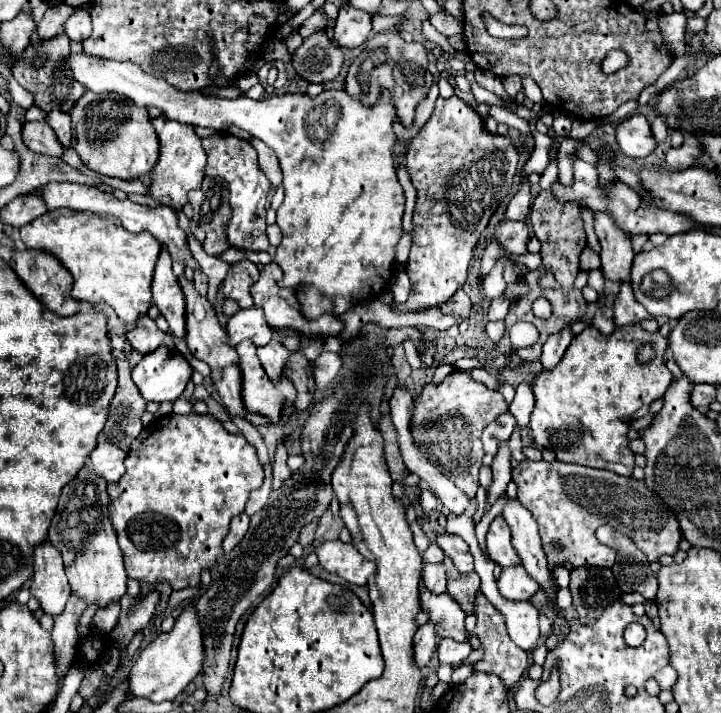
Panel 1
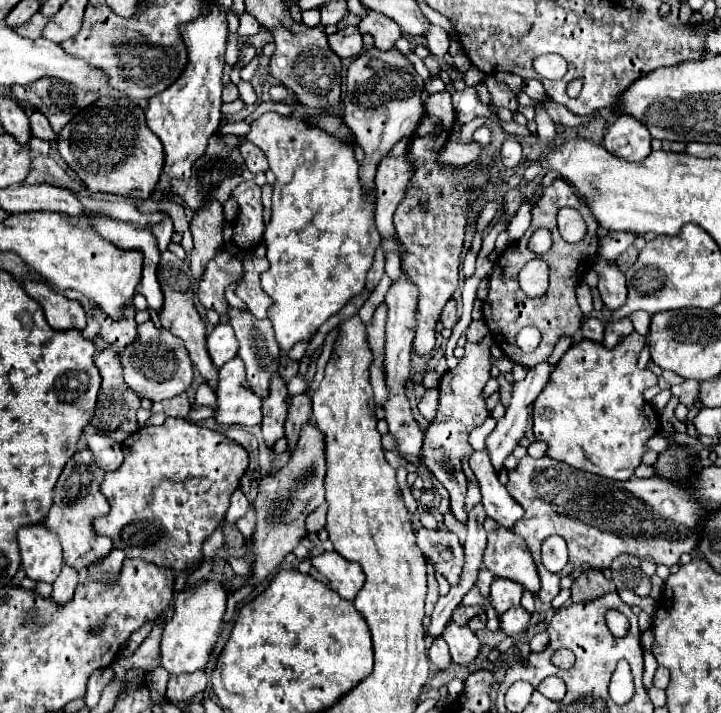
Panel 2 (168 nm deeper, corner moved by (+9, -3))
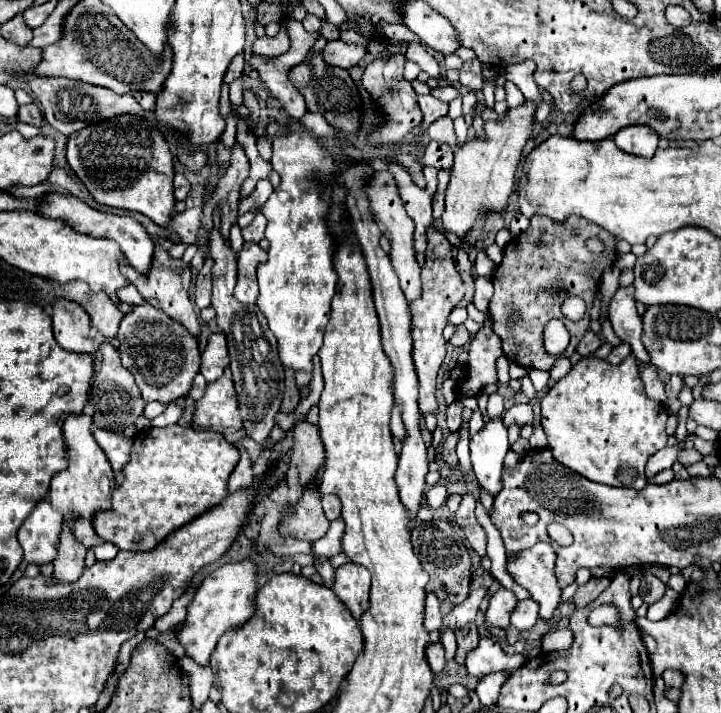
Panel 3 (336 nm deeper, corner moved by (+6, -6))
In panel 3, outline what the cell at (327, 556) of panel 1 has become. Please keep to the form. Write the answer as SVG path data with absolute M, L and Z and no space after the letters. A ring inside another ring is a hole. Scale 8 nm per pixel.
M346 563L334 569L332 591L336 597L346 603L356 619L368 609L368 591L370 591L370 571L356 563Z

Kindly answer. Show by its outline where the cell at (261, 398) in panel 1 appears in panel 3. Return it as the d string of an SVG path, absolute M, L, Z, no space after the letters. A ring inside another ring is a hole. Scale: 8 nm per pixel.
M226 367L224 375L206 387L206 393L196 401L194 425L200 429L242 429L242 417L238 411L238 395L234 391L232 373Z

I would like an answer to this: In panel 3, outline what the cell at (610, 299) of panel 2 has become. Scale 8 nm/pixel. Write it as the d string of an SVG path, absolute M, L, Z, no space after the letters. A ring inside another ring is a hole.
M618 287L618 291L614 293L610 305L608 305L608 319L614 327L614 333L628 341L632 345L632 351L636 353L638 361L648 367L650 365L650 357L646 347L640 341L642 335L642 319L636 313L636 303L634 303L634 287Z

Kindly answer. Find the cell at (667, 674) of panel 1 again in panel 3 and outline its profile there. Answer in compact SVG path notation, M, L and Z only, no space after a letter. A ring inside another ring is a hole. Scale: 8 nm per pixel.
M666 669L666 671L662 673L662 679L664 679L664 683L666 683L668 687L680 687L680 685L684 683L682 673L676 671L676 669Z

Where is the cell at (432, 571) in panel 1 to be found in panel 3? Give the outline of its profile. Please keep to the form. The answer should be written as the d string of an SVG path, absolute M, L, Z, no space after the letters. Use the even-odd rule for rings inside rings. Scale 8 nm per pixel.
M436 595L426 597L426 619L424 619L426 631L440 631L442 627L442 615L440 615L440 603Z

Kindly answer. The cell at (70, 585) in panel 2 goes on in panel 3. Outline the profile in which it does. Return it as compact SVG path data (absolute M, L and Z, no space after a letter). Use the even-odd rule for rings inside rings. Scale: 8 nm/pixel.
M64 525L62 527L62 537L58 545L58 555L54 559L54 581L58 583L76 583L84 571L84 557L86 557L86 547L82 547L70 529Z

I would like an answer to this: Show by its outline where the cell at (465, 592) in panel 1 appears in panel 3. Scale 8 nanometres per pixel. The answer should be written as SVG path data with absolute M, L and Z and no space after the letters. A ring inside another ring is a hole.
M470 625L470 627L462 627L456 631L456 639L458 639L458 651L456 651L456 663L464 665L464 659L466 659L466 653L470 649L474 649L478 645L478 629L476 625Z

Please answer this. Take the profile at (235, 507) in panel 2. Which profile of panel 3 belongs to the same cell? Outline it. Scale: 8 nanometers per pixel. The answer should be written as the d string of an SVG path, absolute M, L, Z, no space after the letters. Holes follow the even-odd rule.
M240 449L242 459L236 465L236 469L232 471L230 479L228 479L228 491L230 493L238 493L240 489L248 489L254 485L254 471L252 471L252 461L248 457L248 453L244 449Z

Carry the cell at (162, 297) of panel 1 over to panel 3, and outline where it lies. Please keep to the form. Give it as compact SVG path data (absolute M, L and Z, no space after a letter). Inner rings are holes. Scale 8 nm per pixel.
M52 193L52 195L44 197L44 205L42 205L42 211L40 213L46 215L46 217L54 217L54 219L66 221L78 233L86 233L90 237L102 237L102 239L108 239L110 237L110 239L114 239L120 245L122 253L126 255L128 263L134 269L138 269L138 273L150 271L150 263L152 263L152 257L154 257L154 241L148 235L148 231L136 219L96 211L96 209L88 207L84 201L76 199L74 195L60 195L60 193Z

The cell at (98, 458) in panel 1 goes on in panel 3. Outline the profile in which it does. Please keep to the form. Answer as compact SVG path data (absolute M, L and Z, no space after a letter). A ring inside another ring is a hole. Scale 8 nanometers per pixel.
M94 429L92 435L94 435L96 443L102 447L102 451L106 453L112 469L120 471L130 459L132 439L122 433L112 433L112 431L104 431L104 429Z

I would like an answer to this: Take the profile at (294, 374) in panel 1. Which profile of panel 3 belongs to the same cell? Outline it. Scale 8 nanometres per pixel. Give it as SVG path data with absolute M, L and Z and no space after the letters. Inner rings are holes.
M300 421L294 425L294 445L290 451L290 469L286 473L286 483L290 487L288 503L296 503L302 497L302 487L318 479L318 469L324 463L324 447L318 427Z

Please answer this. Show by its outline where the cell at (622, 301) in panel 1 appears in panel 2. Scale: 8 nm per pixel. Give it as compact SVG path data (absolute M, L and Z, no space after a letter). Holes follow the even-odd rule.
M623 318L619 322L607 322L605 326L605 340L603 346L605 348L615 348L625 336L629 336L633 332L633 324L629 322L629 318Z

